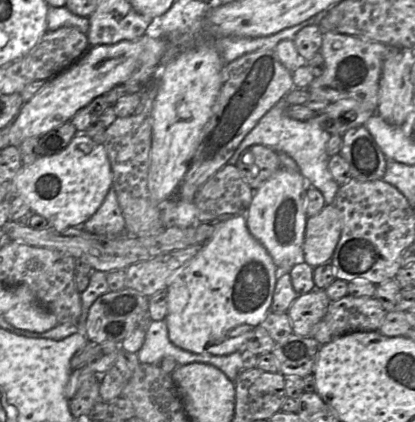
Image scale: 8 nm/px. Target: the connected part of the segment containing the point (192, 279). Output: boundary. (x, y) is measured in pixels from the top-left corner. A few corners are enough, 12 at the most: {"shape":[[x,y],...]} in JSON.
{"shape":[[244,213],[167,288],[168,337],[242,350],[271,309],[277,267]]}

